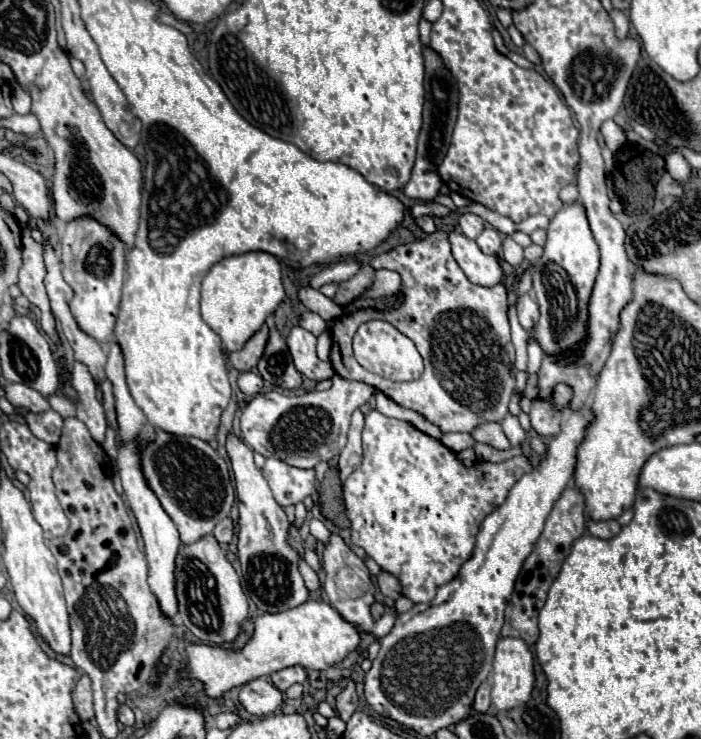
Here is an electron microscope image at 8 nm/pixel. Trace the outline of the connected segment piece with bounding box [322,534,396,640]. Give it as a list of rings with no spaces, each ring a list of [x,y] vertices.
[[[332,534],[330,542],[326,544],[326,550],[324,550],[322,560],[324,560],[324,574],[326,574],[322,588],[324,588],[324,592],[328,594],[330,604],[340,612],[340,616],[342,616],[346,622],[354,624],[360,632],[372,634],[372,636],[376,636],[378,640],[384,638],[384,636],[392,630],[396,616],[393,612],[386,611],[382,618],[378,618],[378,620],[372,618],[372,614],[370,614],[370,604],[374,602],[374,584],[372,584],[370,572],[368,572],[368,568],[364,566],[362,558],[358,558],[358,556],[344,544],[344,540],[342,540],[340,536]]]

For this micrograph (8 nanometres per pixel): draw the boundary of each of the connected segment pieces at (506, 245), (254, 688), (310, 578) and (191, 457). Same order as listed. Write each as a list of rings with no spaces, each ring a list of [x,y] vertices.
[[[506,236],[506,238],[504,238],[504,242],[502,242],[502,252],[504,252],[504,260],[506,260],[508,264],[512,264],[514,268],[524,260],[522,246],[516,244],[516,242],[512,240],[512,236]]]
[[[256,678],[240,688],[238,700],[250,714],[266,716],[280,708],[282,692],[268,678]]]
[[[300,560],[300,572],[302,572],[302,576],[304,576],[304,582],[306,582],[306,588],[308,588],[308,590],[318,590],[318,588],[320,588],[320,578],[318,578],[318,574],[316,574],[304,560]]]
[[[156,430],[156,440],[142,450],[142,470],[162,508],[174,520],[184,544],[192,544],[200,536],[212,534],[214,526],[230,514],[234,486],[230,482],[228,464],[204,440]]]

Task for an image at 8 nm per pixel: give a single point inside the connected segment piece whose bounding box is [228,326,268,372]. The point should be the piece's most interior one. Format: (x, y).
(246, 359)

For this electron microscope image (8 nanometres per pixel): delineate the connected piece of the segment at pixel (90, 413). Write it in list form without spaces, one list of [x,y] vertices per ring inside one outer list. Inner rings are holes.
[[[80,362],[72,366],[72,386],[78,392],[78,404],[76,404],[76,418],[86,424],[92,438],[102,444],[104,432],[106,432],[106,416],[102,410],[102,404],[96,398],[96,384],[88,372],[88,368]]]

